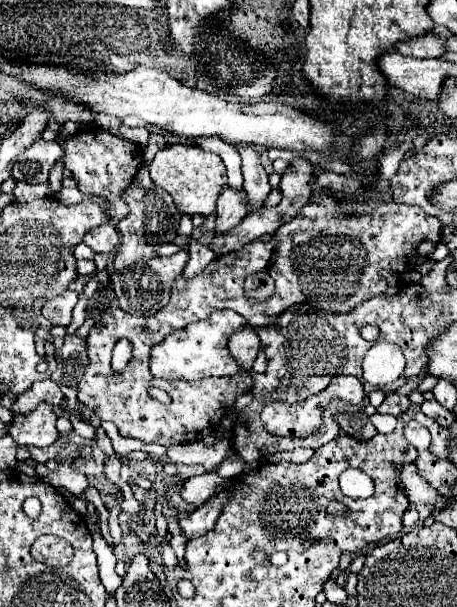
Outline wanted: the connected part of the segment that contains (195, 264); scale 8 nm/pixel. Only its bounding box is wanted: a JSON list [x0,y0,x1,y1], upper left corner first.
[184,240,214,278]

